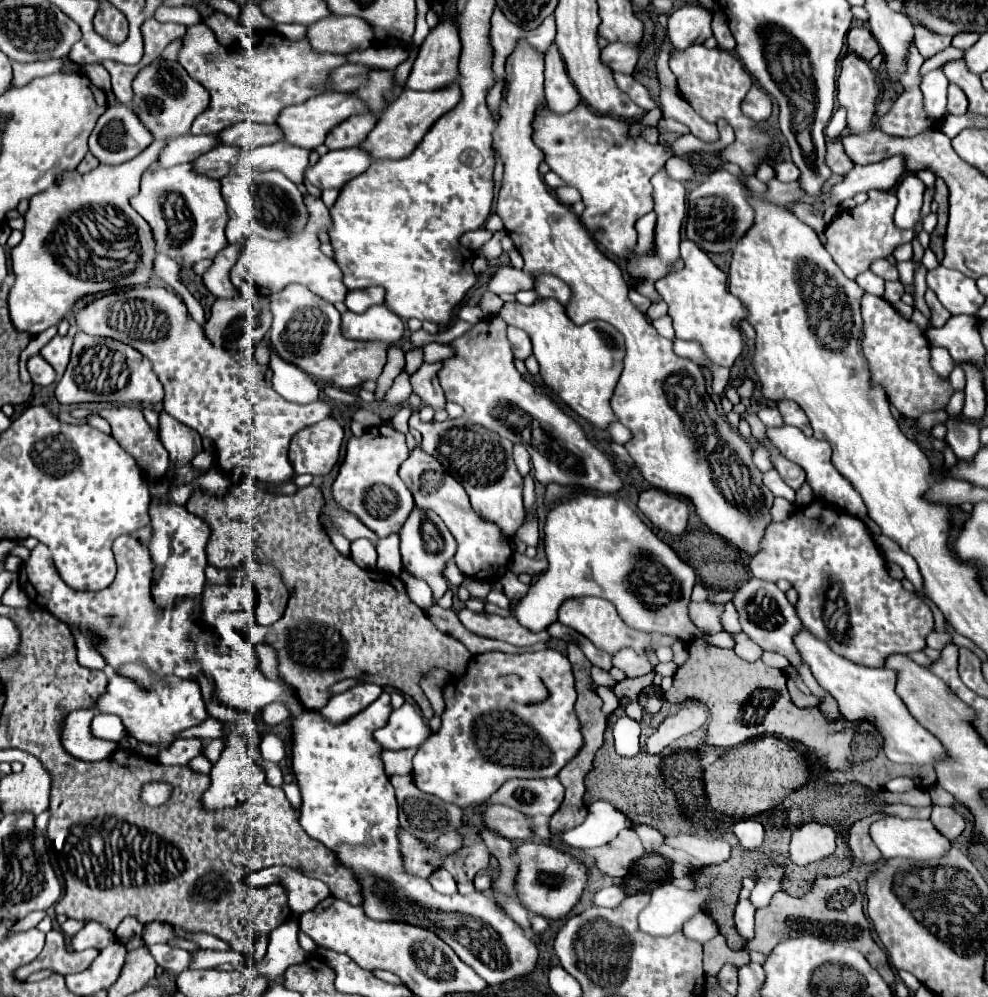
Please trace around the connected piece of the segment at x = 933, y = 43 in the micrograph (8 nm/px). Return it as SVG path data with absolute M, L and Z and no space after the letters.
M915 25L915 47L919 49L919 53L929 59L933 55L937 55L939 51L947 49L951 45L951 37L949 35L937 35L927 31L921 25Z

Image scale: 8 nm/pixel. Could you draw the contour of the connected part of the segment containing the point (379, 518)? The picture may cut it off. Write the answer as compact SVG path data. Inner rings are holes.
M389 425L371 427L361 437L353 435L349 439L345 459L331 487L335 503L339 503L345 511L355 513L379 537L387 537L389 533L399 531L407 515L413 511L413 497L405 487L405 483L401 481L401 477L397 475L407 455L409 455L409 449L403 433L395 431ZM379 431L389 431L389 435L383 435Z

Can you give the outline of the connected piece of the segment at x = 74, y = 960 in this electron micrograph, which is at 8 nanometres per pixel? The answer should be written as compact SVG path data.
M51 930L46 934L44 947L45 951L35 961L15 969L15 973L13 973L15 979L25 981L31 973L41 971L41 969L51 969L53 973L61 973L61 975L79 973L79 971L85 971L99 955L97 949L87 949L81 953L69 951L64 935L60 930Z

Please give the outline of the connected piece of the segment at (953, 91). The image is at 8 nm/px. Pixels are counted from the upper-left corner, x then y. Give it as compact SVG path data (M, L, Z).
M951 83L949 85L947 113L951 113L951 115L963 115L965 111L967 111L967 97L965 97L965 93L955 83Z

